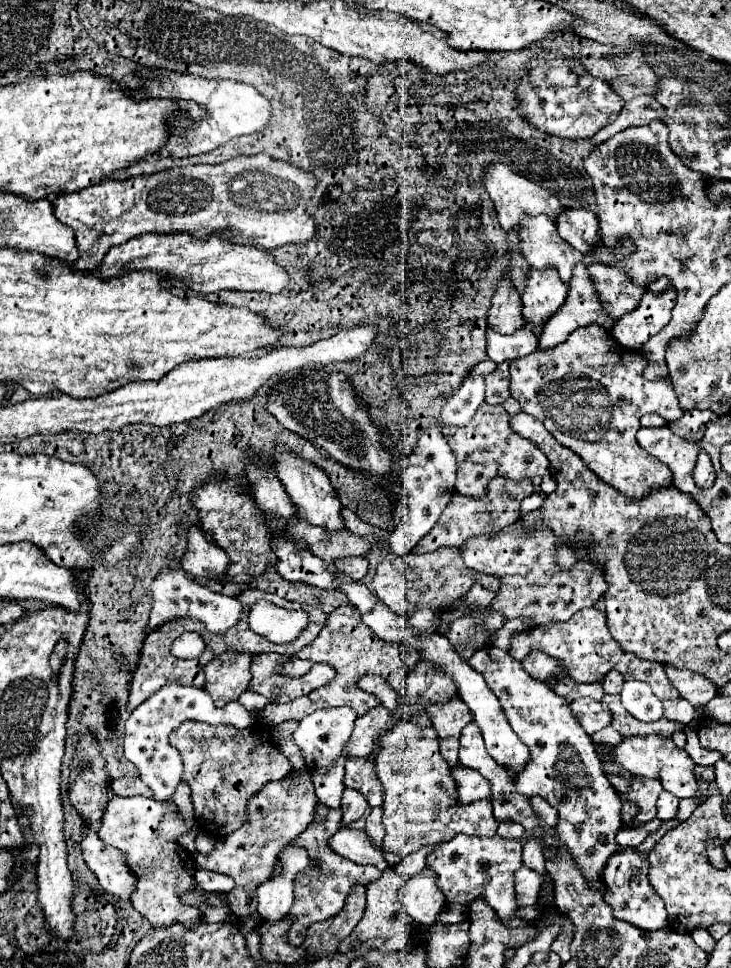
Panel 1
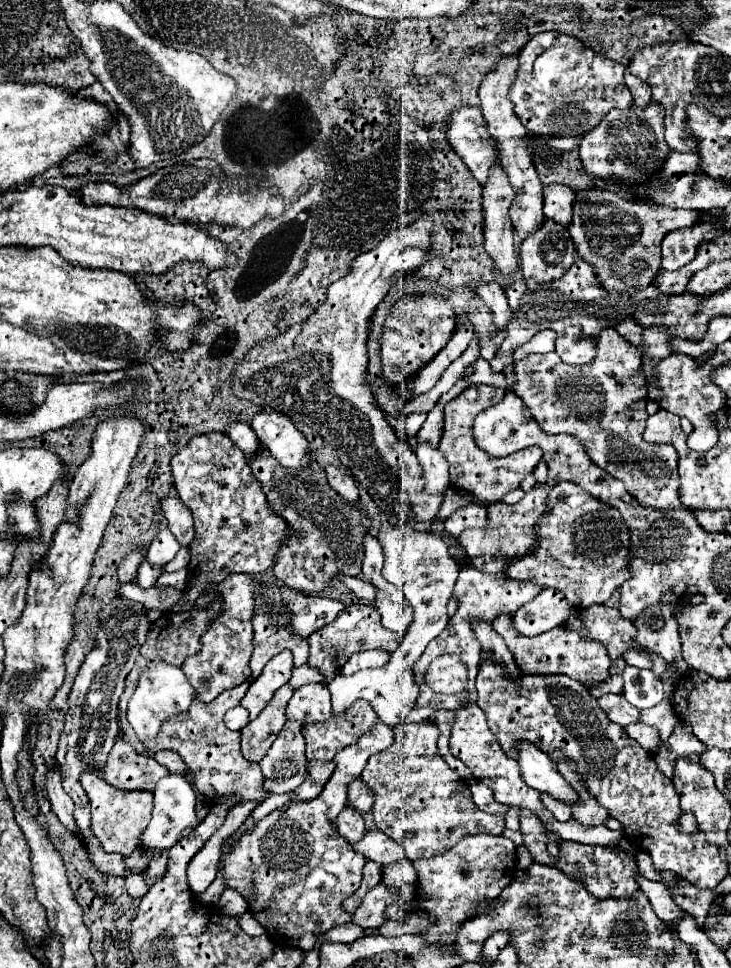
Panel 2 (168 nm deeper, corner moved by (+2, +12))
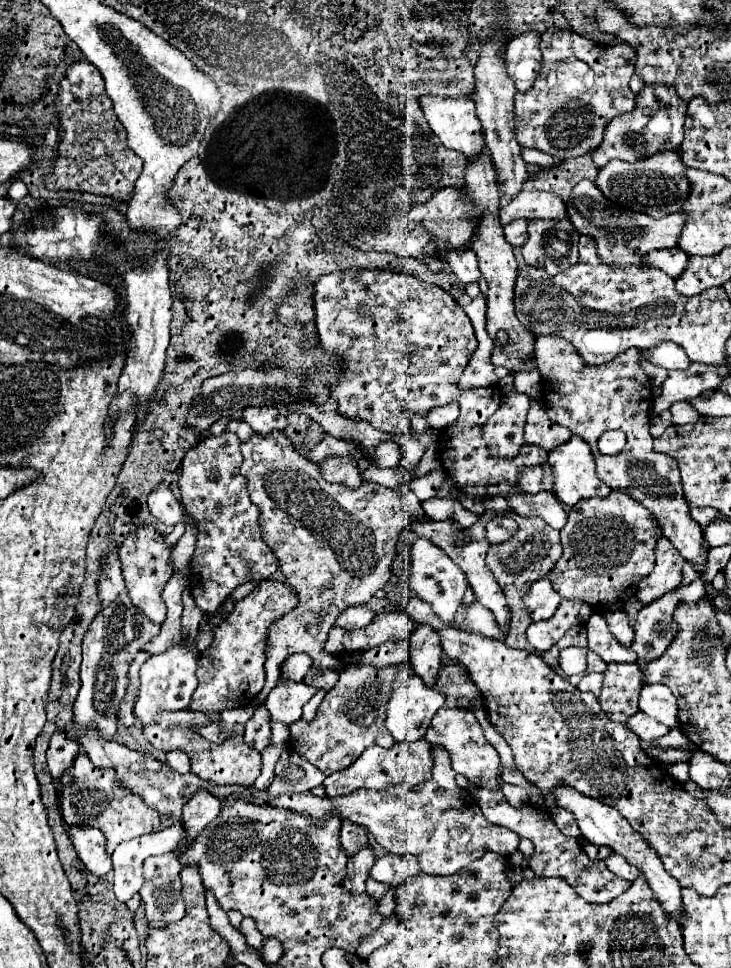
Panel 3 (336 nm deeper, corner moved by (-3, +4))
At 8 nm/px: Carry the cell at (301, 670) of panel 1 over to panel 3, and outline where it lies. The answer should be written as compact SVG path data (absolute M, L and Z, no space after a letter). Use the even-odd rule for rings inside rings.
M282 431L268 433L268 437L260 437L260 433L254 433L248 441L240 445L240 451L244 457L240 473L248 481L246 489L252 503L260 509L264 543L268 543L268 547L276 555L288 585L300 597L298 607L284 615L280 621L276 621L270 629L266 649L266 685L256 697L258 703L264 703L268 691L278 683L280 663L294 653L308 653L314 659L314 667L320 669L340 667L342 657L324 651L326 635L334 625L336 615L340 615L348 607L366 603L376 591L380 591L388 583L392 563L396 559L396 543L404 527L410 523L410 515L404 511L402 497L394 489L388 489L384 485L364 481L358 489L348 489L346 485L324 481L318 465L306 461Z

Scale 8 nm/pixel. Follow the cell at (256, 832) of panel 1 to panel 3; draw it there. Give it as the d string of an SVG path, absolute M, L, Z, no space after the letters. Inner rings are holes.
M420 739L414 743L396 743L390 749L368 747L348 769L328 775L324 779L324 787L328 797L348 795L360 787L384 789L388 785L408 785L408 789L416 789L416 785L424 783L430 777L430 771L432 771L432 745Z

